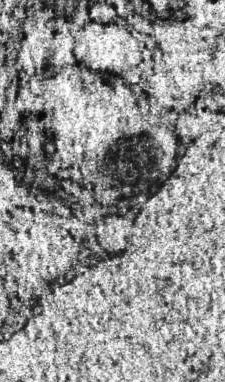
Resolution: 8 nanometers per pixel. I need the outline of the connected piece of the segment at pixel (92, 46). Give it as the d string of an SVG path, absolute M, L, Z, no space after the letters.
M87 20L75 32L75 50L73 52L75 52L77 64L83 68L105 68L105 70L111 70L115 74L123 74L123 72L127 72L133 66L139 66L143 62L145 48L139 42L139 38L131 30L127 30L125 26L119 26L113 22L101 24L101 22Z

